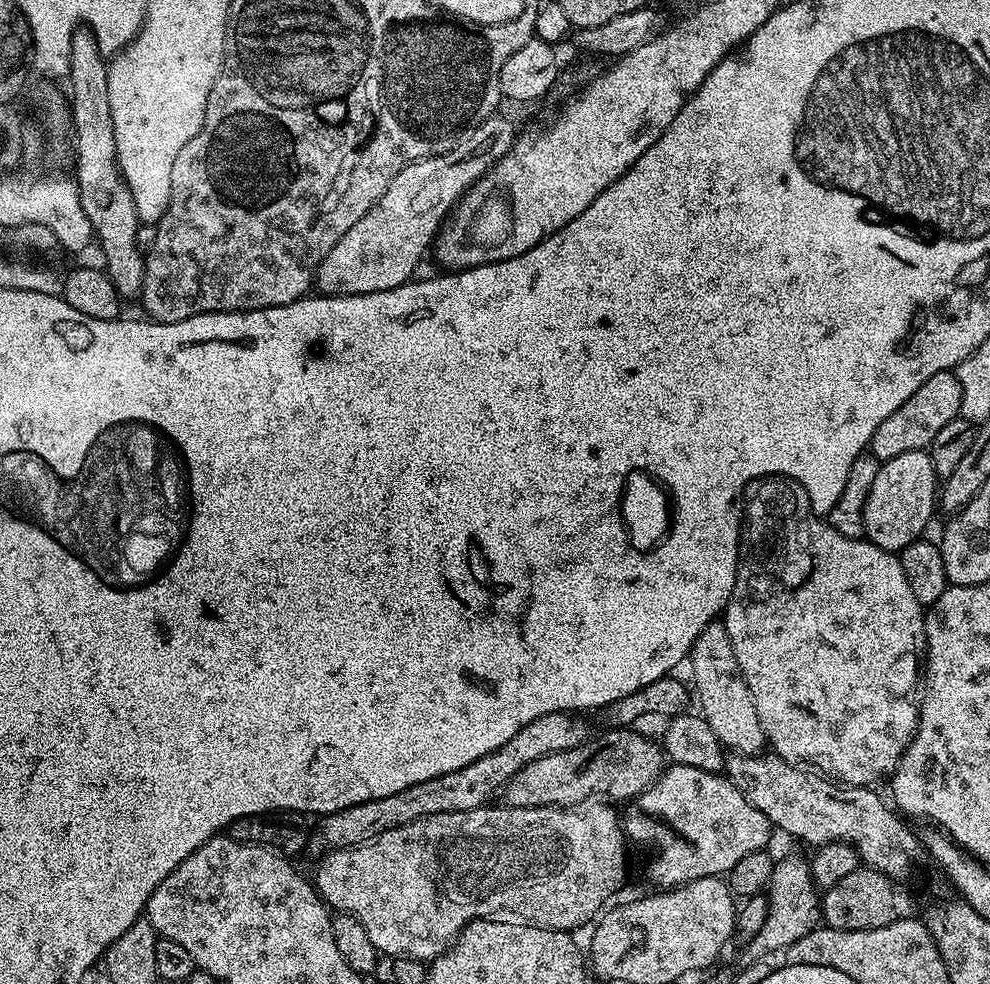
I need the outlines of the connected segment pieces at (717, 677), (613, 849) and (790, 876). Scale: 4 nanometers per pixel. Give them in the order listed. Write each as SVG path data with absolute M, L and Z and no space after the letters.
M713 622L698 634L692 643L690 664L692 660L692 680L696 683L694 696L700 699L699 715L710 722L714 734L718 734L721 744L729 753L741 756L754 756L763 753L766 748L762 722L758 718L758 710L754 706L754 698L750 694L750 686L746 686L746 678L742 678L742 670L738 666L738 658L734 658L734 646L726 634L723 623Z
M596 802L591 806L581 807L579 810L575 807L509 808L499 806L500 808L492 808L493 806L485 806L469 812L423 816L422 819L410 822L406 826L386 830L386 834L374 838L369 844L357 844L354 848L338 848L329 851L327 853L329 856L325 858L324 864L320 864L316 868L314 887L329 909L340 914L357 916L377 953L384 955L385 952L388 958L409 956L415 960L431 962L437 956L442 955L447 948L452 947L460 931L471 920L496 918L501 914L507 914L509 917L525 924L535 924L537 928L549 928L555 932L572 934L575 933L575 928L580 928L583 924L588 923L591 925L597 919L598 913L609 903L607 900L623 886L624 879L628 876L628 848L624 845L626 833L622 827L621 817L616 817L614 809L603 808L600 804L603 803Z
M788 856L785 860L777 859L772 870L772 880L766 889L768 913L762 930L743 949L740 960L744 964L755 965L763 956L782 952L786 946L798 942L822 920L822 896L812 880L812 870L807 859L800 856Z

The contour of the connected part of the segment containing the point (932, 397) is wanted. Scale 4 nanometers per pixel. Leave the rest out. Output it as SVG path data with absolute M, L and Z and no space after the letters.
M955 371L939 372L934 374L934 378L926 378L926 382L922 382L922 386L918 386L918 390L914 390L914 394L910 394L910 398L902 402L902 406L898 406L894 414L890 414L890 418L886 418L886 422L882 422L878 430L874 430L871 455L883 462L898 458L898 454L906 454L910 450L925 451L934 442L938 430L960 416L961 406L962 386Z

